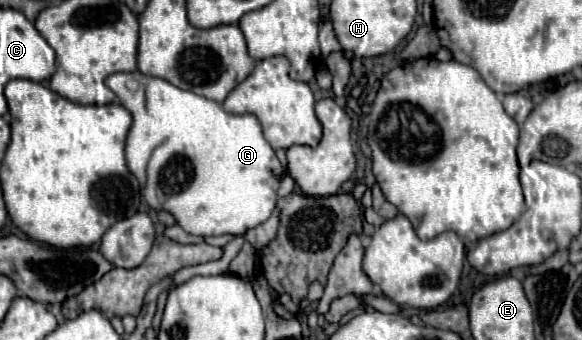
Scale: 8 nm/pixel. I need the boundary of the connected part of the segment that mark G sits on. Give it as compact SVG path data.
M140 71L114 73L114 75L110 75L110 77L106 79L106 85L116 93L116 97L120 99L120 103L122 103L132 115L132 125L130 131L128 131L128 139L126 139L126 163L128 163L130 173L138 179L140 185L144 185L144 181L146 181L147 163L150 159L150 163L148 163L148 181L146 181L146 185L144 185L144 189L142 189L142 197L146 199L146 203L148 203L152 209L156 209L156 211L162 211L162 209L164 209L164 211L172 213L174 219L176 219L176 223L178 223L184 231L188 231L190 235L202 235L202 237L206 237L206 235L244 235L246 231L250 231L250 229L254 229L256 225L264 223L264 221L272 215L272 211L274 211L274 207L276 207L276 199L278 199L278 195L276 195L278 183L280 183L280 179L284 177L286 167L278 161L278 157L276 157L274 149L270 147L270 143L266 143L266 139L264 139L264 135L262 135L262 127L260 127L260 123L258 123L258 119L256 119L254 115L232 115L232 113L226 113L226 111L222 109L222 105L218 105L216 101L210 101L210 99L206 99L206 97L200 97L200 95L196 95L196 93L192 93L192 91L178 89L178 87L174 87L172 83L168 83L168 81L164 81L164 79L156 79L156 77L142 75Z

